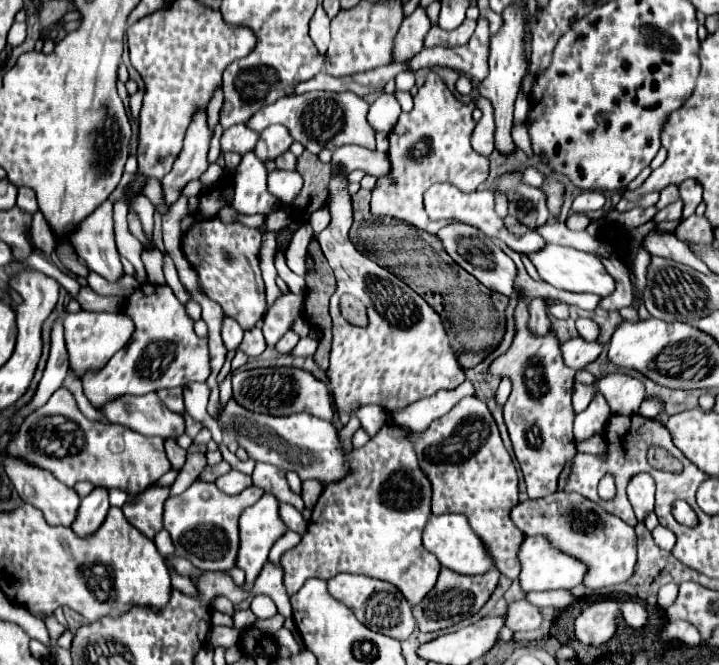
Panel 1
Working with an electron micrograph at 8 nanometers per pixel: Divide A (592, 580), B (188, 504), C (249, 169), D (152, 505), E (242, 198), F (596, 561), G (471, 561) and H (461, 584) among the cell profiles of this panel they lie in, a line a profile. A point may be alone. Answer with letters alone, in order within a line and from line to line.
A F
B
C E
D
G
H

